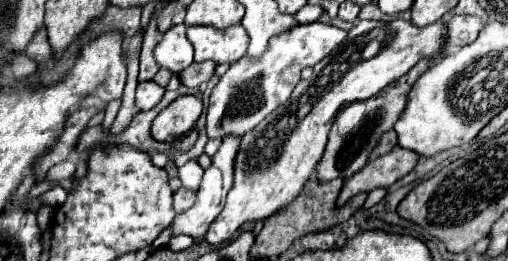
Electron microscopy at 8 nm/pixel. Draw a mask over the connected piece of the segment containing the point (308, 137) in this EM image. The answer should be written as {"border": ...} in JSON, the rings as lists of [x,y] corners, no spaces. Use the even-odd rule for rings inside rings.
{"border":[[[402,19],[390,23],[358,21],[348,31],[346,39],[328,57],[314,65],[312,77],[302,79],[284,105],[274,109],[260,125],[256,125],[256,129],[242,137],[240,157],[236,157],[234,187],[228,193],[222,213],[212,221],[204,239],[210,245],[220,245],[228,241],[242,223],[266,219],[286,207],[300,193],[304,181],[314,175],[336,113],[354,101],[376,95],[388,83],[408,73],[422,57],[430,57],[442,47],[442,21],[426,27],[416,27]],[[370,43],[376,53],[366,57],[364,51]]]}

